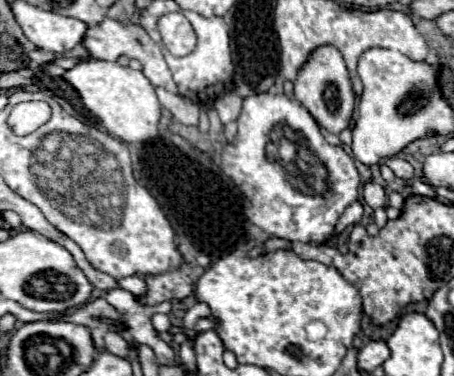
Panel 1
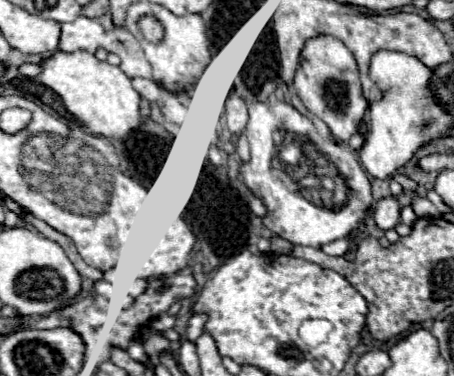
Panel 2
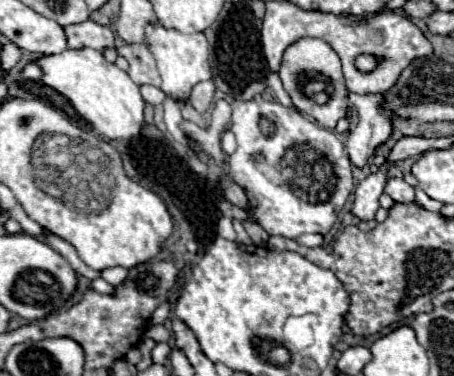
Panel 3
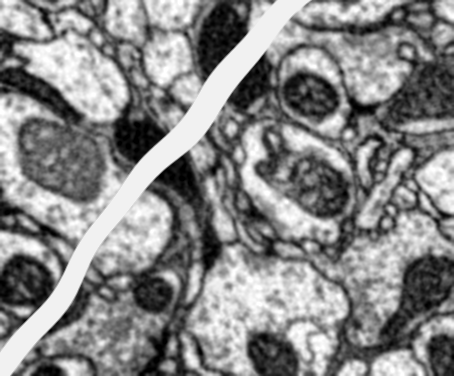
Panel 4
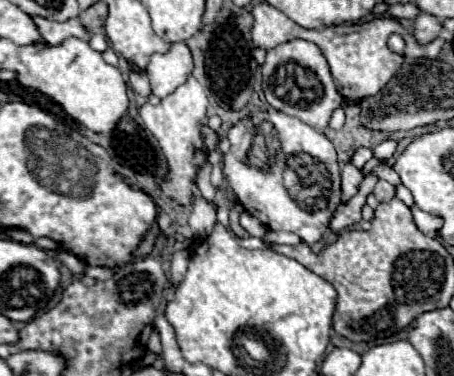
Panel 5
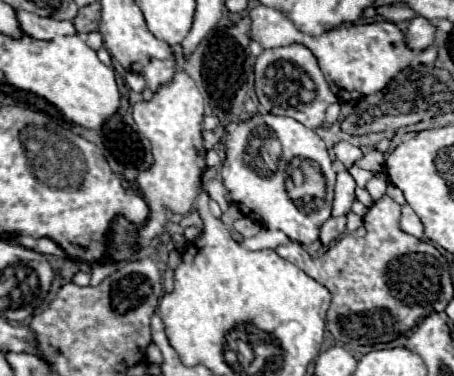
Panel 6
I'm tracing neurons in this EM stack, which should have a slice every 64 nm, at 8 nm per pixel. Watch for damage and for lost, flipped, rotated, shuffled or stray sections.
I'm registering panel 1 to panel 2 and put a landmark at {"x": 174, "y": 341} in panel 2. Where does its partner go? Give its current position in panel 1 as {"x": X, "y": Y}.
{"x": 168, "y": 339}

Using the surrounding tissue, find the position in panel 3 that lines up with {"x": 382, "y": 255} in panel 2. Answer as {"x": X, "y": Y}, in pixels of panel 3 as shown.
{"x": 366, "y": 242}

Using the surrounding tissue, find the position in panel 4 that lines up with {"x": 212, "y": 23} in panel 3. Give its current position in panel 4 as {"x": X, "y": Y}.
{"x": 201, "y": 17}

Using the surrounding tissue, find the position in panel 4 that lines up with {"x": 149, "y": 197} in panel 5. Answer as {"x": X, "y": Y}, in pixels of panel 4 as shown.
{"x": 161, "y": 201}

